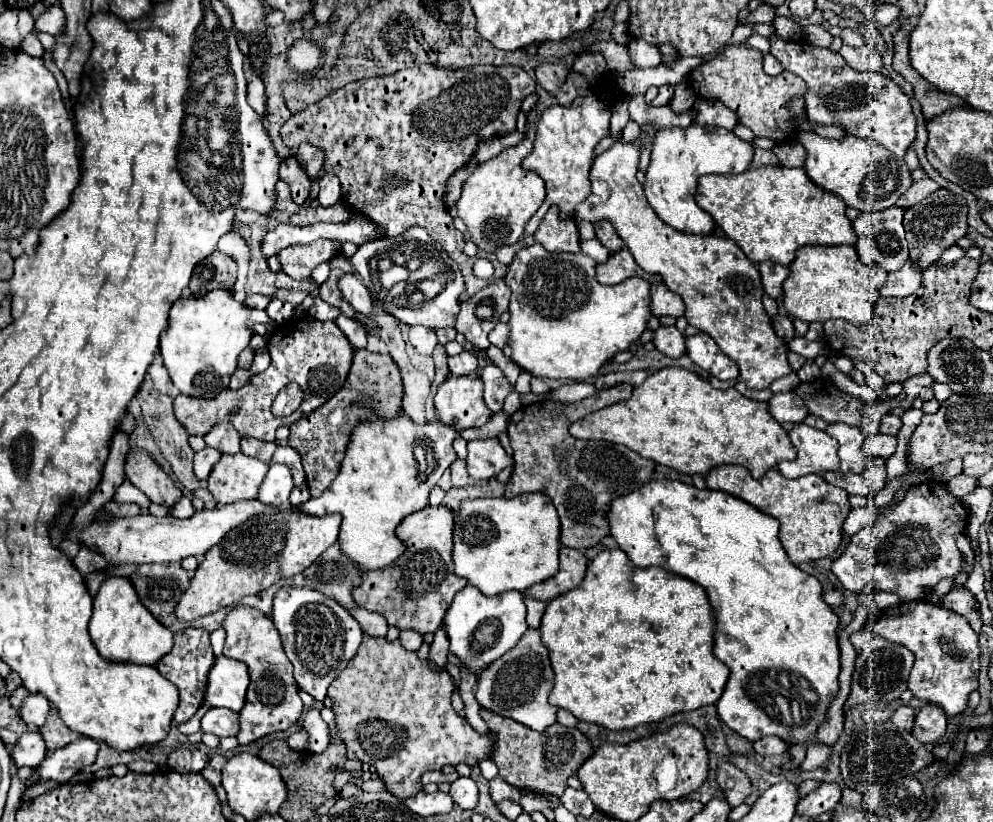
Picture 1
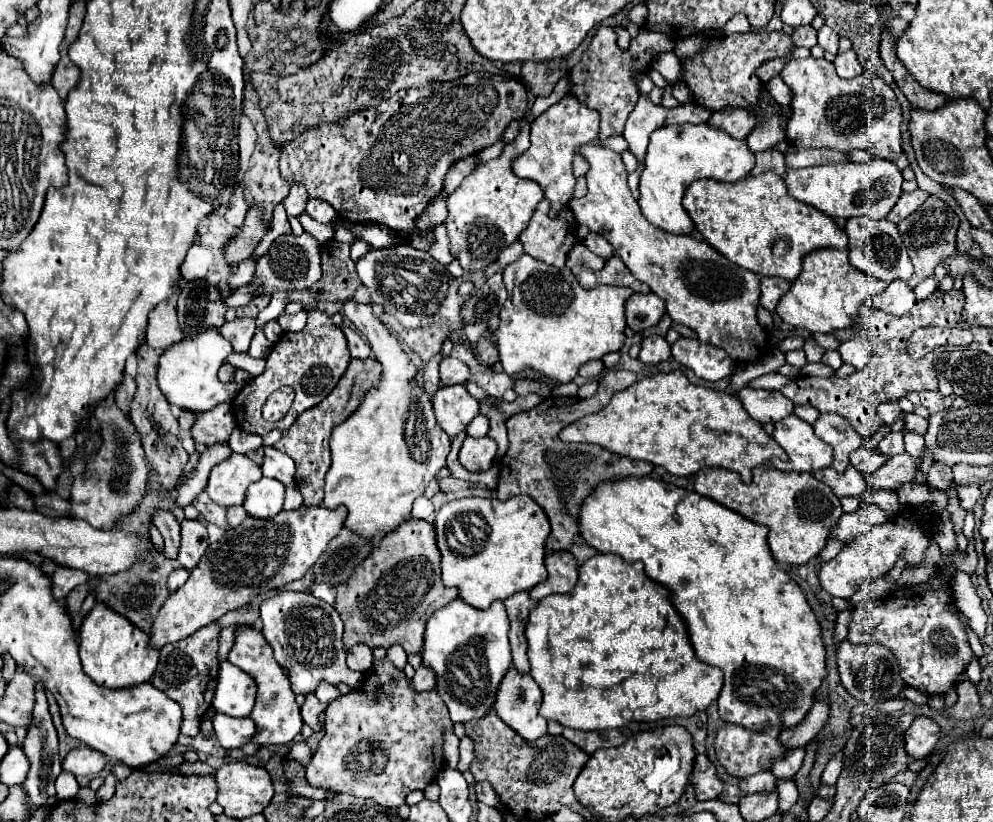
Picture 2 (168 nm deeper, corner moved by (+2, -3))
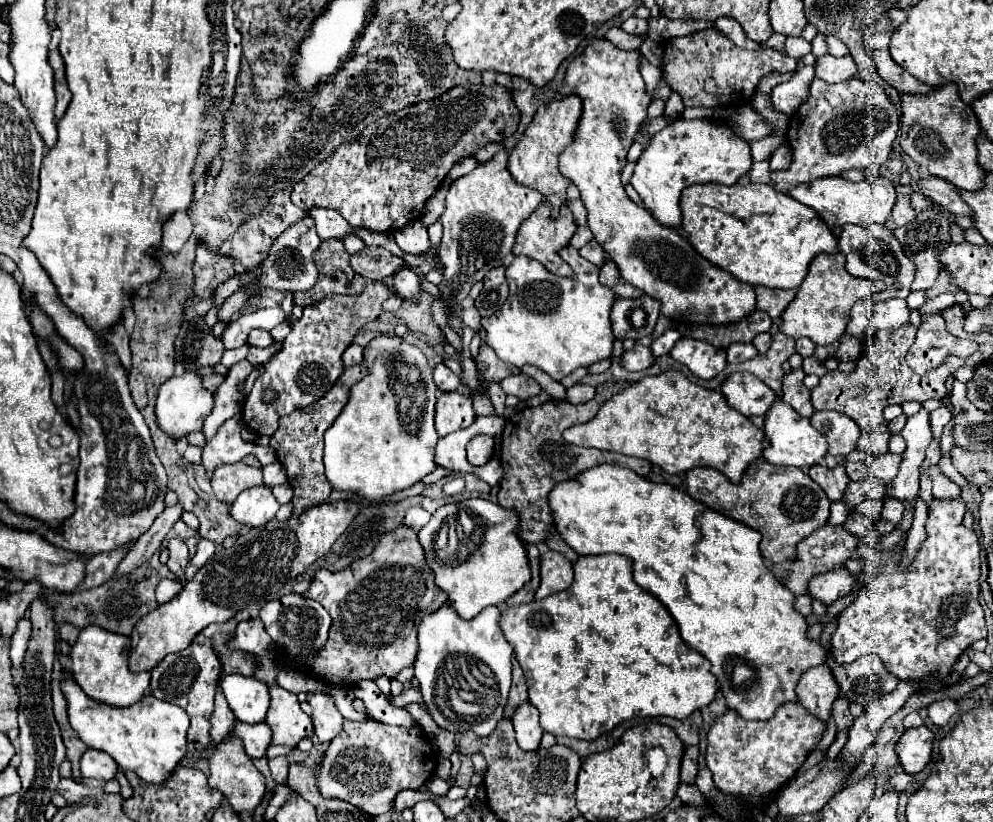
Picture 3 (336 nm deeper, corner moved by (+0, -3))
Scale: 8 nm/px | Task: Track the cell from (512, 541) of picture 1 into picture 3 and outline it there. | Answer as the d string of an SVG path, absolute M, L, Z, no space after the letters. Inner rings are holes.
M466 499L466 501L460 501L460 503L448 503L444 507L440 507L432 519L428 521L428 525L424 525L420 531L418 531L418 543L422 545L424 549L424 557L426 557L426 563L430 565L432 573L434 573L434 583L448 595L448 605L454 607L454 611L458 613L458 617L462 619L474 619L482 609L490 607L490 605L502 605L510 595L514 595L518 589L522 589L528 581L530 581L530 567L528 567L528 559L526 559L526 551L524 551L524 543L516 537L516 527L518 527L518 517L516 513L512 513L510 509L502 509L500 505L492 503L492 501L486 501L486 499Z

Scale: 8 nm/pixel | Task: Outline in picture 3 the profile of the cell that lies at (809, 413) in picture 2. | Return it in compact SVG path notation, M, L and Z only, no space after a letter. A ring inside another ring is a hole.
M802 369L784 375L782 401L792 405L802 417L812 417L814 407L810 403L810 389L804 385L804 377L806 377L806 373Z

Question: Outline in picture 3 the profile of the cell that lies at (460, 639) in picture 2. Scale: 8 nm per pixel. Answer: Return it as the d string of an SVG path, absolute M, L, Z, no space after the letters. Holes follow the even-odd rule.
M444 605L442 609L426 615L418 625L418 655L414 661L414 677L420 683L424 707L440 729L446 729L454 735L474 731L478 737L488 737L504 717L514 649L504 639L498 619L500 607L486 607L478 617L466 621L460 619L452 607ZM446 669L458 669L470 691L482 697L484 693L488 695L488 705L464 703L458 697L458 689L454 685L446 685Z

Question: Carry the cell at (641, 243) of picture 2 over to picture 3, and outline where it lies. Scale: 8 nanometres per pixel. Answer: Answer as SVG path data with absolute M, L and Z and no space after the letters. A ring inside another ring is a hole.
M596 39L584 49L582 55L578 55L568 65L564 77L566 85L562 85L560 91L574 93L582 99L582 115L572 143L562 151L558 159L558 169L562 175L566 175L566 179L572 185L580 189L580 199L588 213L588 227L594 233L594 239L608 253L608 257L618 265L618 271L624 281L642 289L646 295L656 297L662 303L660 311L670 319L684 323L700 323L700 325L736 323L756 309L754 287L740 283L730 273L724 273L722 269L714 267L704 257L700 257L676 229L660 225L644 207L632 203L620 183L620 173L622 167L626 165L626 153L634 143L636 133L642 121L646 119L646 109L652 101L652 97L646 93L642 75L638 73L638 59L640 59L638 51L622 51L606 39Z

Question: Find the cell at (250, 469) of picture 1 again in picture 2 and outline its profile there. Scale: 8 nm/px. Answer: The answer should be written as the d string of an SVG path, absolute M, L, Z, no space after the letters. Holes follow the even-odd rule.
M232 453L228 459L218 463L208 479L206 491L210 499L222 507L242 505L250 483L262 477L260 465L240 453Z

